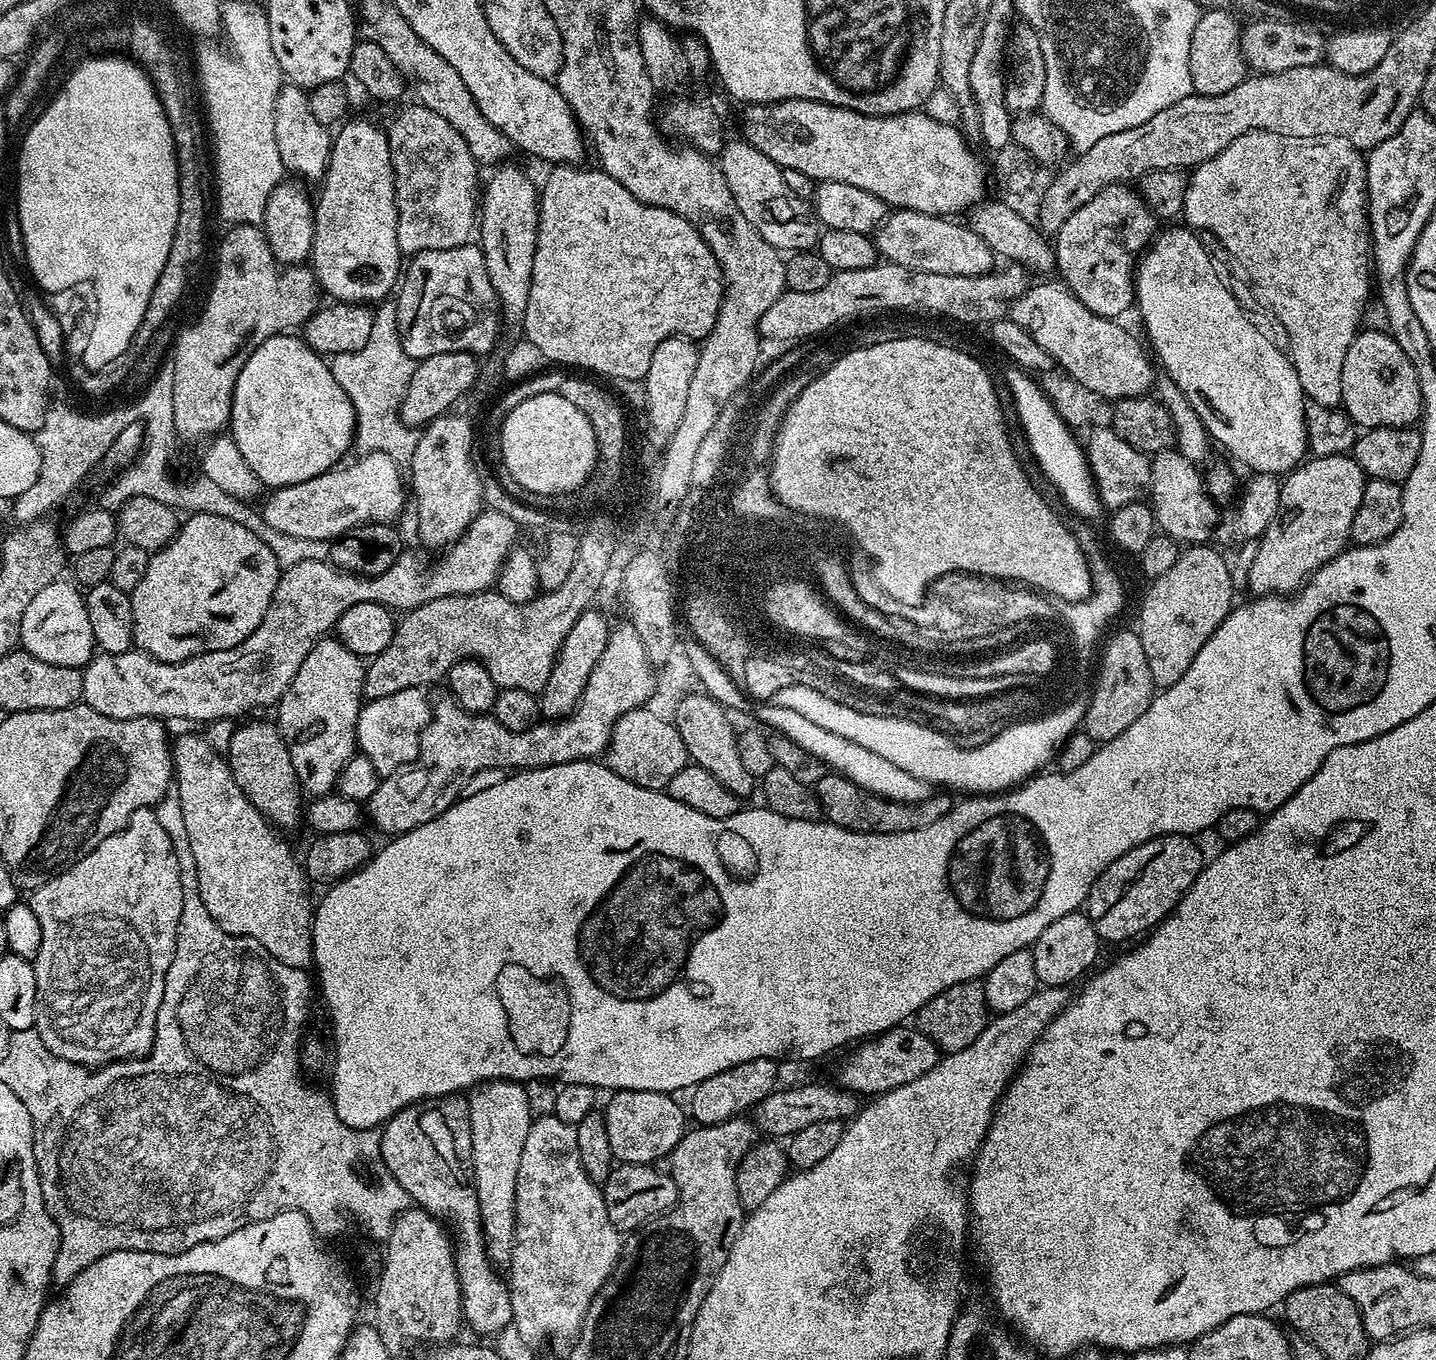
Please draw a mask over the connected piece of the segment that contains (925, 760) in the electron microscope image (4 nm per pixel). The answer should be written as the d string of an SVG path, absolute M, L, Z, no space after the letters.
M802 685L783 687L782 690L774 693L770 703L774 706L794 710L819 727L839 734L842 738L847 738L849 742L858 742L858 746L871 750L873 754L887 758L890 763L899 766L901 770L906 770L910 774L916 775L917 778L922 778L922 782L930 782L933 786L939 786L944 790L957 788L958 791L964 792L960 794L999 794L1005 790L1015 789L1025 780L1037 775L1045 767L1043 764L1051 756L1053 759L1057 755L1060 745L1081 727L1084 712L1088 709L1087 700L1072 703L1070 708L1060 712L1060 716L1052 716L1052 719L1044 720L1044 725L1041 723L1025 725L1021 730L1009 732L980 751L968 752L959 751L958 746L952 748L952 744L949 745L941 739L937 730L932 727L918 726L917 723L906 722L904 718L878 718L878 714L858 714L858 710L854 710L850 706L841 706L839 702L834 702L834 698L826 698L826 694L821 694L813 687Z

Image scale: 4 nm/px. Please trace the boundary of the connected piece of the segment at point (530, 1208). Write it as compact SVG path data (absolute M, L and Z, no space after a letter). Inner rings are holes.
M554 1114L547 1115L537 1115L533 1119L530 1134L526 1134L526 1146L522 1146L522 1163L518 1166L518 1186L516 1187L516 1241L510 1265L512 1273L506 1276L512 1303L512 1324L514 1329L516 1328L517 1334L528 1344L540 1344L543 1340L550 1339L551 1336L575 1337L576 1333L580 1331L580 1323L584 1321L584 1315L590 1302L596 1297L600 1287L607 1282L616 1268L616 1263L620 1261L620 1245L622 1243L622 1232L614 1226L614 1222L610 1222L601 1185L588 1177L580 1161L576 1125L562 1122L562 1118L558 1118Z

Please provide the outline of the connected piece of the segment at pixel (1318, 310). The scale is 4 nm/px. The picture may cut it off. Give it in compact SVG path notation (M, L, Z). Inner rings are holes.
M1247 132L1242 134L1242 138L1234 138L1234 142L1230 142L1226 150L1214 154L1214 158L1191 169L1182 220L1187 227L1193 230L1199 230L1201 233L1209 232L1224 247L1225 254L1240 267L1241 274L1248 279L1249 286L1256 291L1257 298L1276 315L1277 322L1284 327L1284 336L1288 339L1286 352L1298 374L1298 382L1302 382L1305 397L1322 406L1337 407L1342 398L1342 361L1346 358L1346 350L1350 350L1350 342L1354 342L1356 333L1361 331L1360 319L1364 316L1364 303L1368 300L1368 288L1370 292L1368 170L1365 153L1350 142L1346 142L1346 138L1341 136L1295 140L1273 132Z

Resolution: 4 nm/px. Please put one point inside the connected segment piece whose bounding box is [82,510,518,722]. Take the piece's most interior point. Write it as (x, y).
(310, 597)

